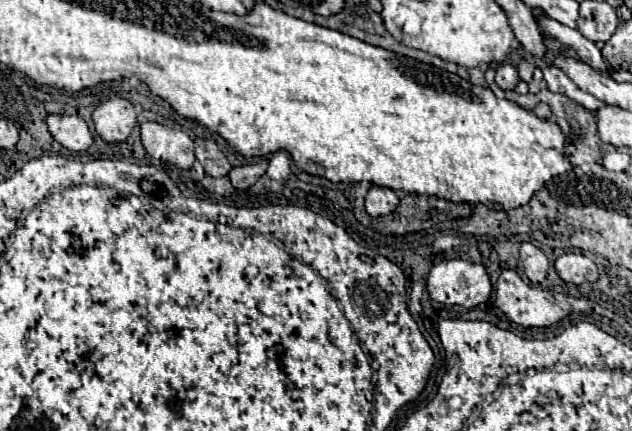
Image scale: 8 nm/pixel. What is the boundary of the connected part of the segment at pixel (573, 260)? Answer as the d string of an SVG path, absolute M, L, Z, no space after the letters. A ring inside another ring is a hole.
M563 253L555 261L555 269L563 281L575 283L575 285L595 283L599 279L599 271L595 263L583 253Z

